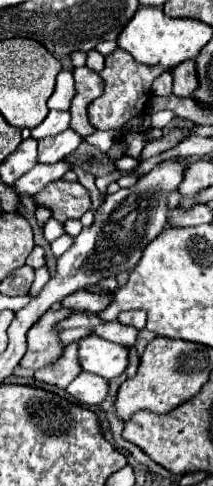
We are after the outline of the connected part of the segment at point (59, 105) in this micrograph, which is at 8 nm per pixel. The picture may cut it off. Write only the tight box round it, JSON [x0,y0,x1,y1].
[48,70,76,110]

